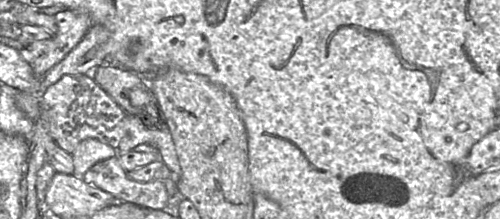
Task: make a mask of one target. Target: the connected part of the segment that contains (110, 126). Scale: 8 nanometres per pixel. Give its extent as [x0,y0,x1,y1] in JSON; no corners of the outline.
[39,74,126,153]

